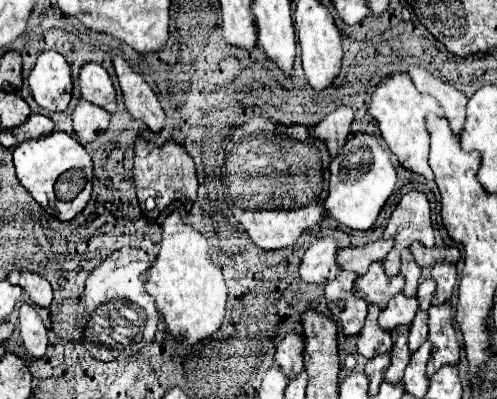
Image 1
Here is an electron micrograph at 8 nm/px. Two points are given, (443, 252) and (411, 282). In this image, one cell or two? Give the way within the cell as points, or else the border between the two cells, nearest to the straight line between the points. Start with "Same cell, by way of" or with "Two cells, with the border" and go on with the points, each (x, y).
Two cells, with the border (409, 249), (409, 251), (413, 254), (413, 259), (416, 259), (418, 266), (421, 266), (422, 269)

